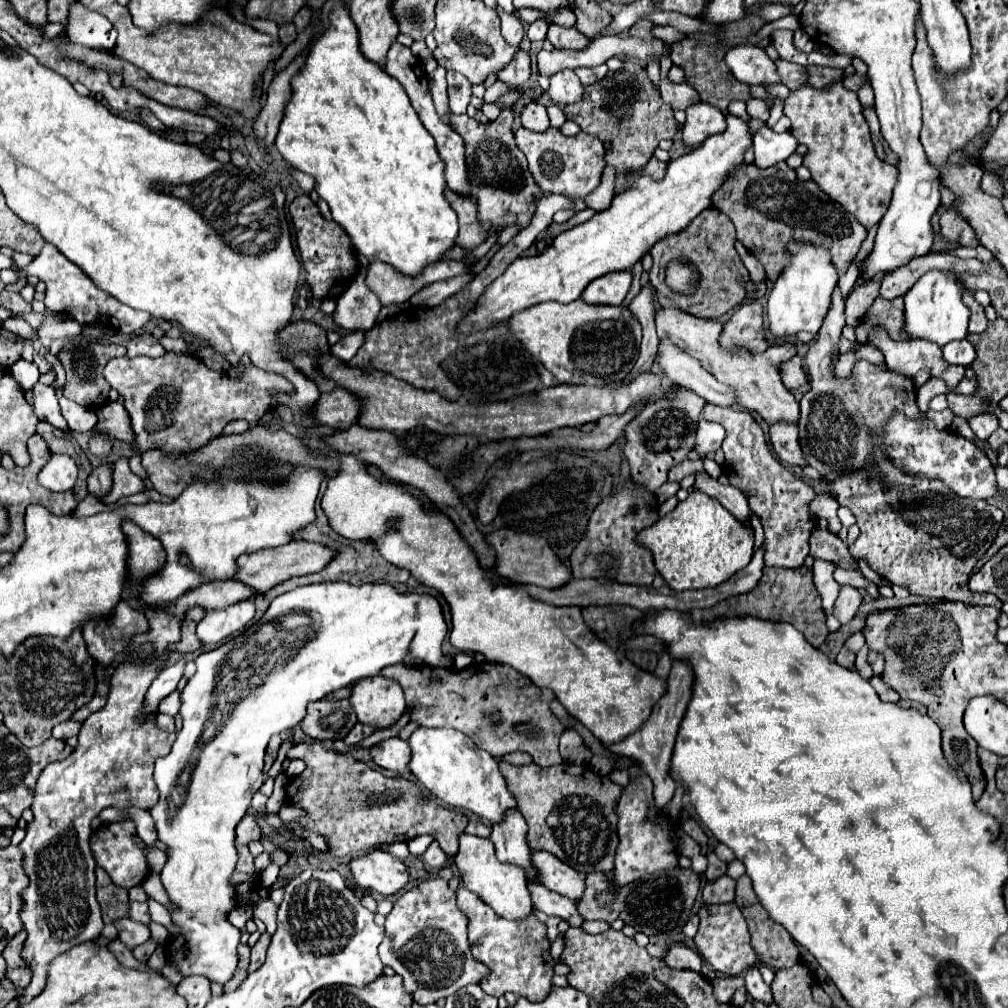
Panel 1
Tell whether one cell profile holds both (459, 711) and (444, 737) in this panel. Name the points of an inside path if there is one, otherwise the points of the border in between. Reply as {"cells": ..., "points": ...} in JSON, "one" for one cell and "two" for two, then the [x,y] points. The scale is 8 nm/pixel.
{"cells":"two","points":[[417,726],[453,728],[458,732],[463,732],[466,736],[470,736],[482,750],[489,752],[494,758],[499,759]]}

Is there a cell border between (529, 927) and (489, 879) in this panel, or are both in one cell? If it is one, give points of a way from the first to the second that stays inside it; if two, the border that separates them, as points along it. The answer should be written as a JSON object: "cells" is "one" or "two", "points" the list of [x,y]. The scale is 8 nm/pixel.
{"cells":"two","points":[[464,887],[475,892],[496,914],[499,914],[506,920],[521,920],[532,913]]}

